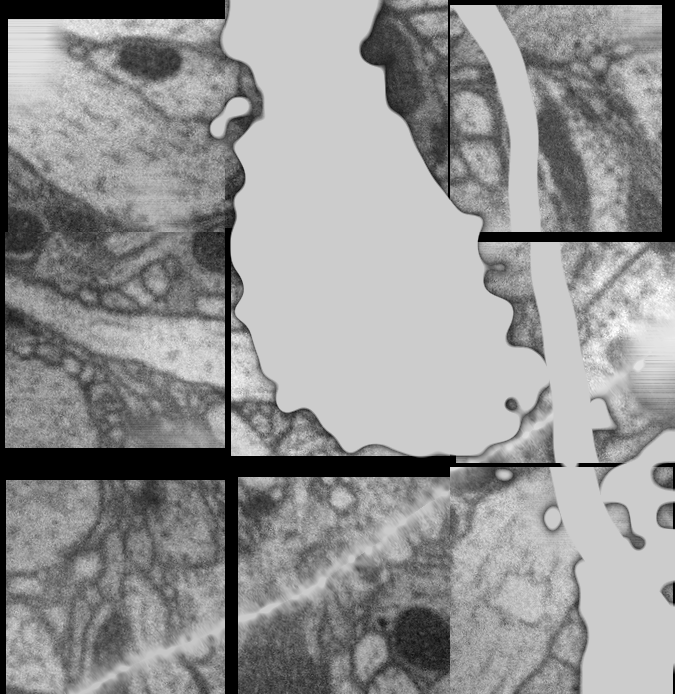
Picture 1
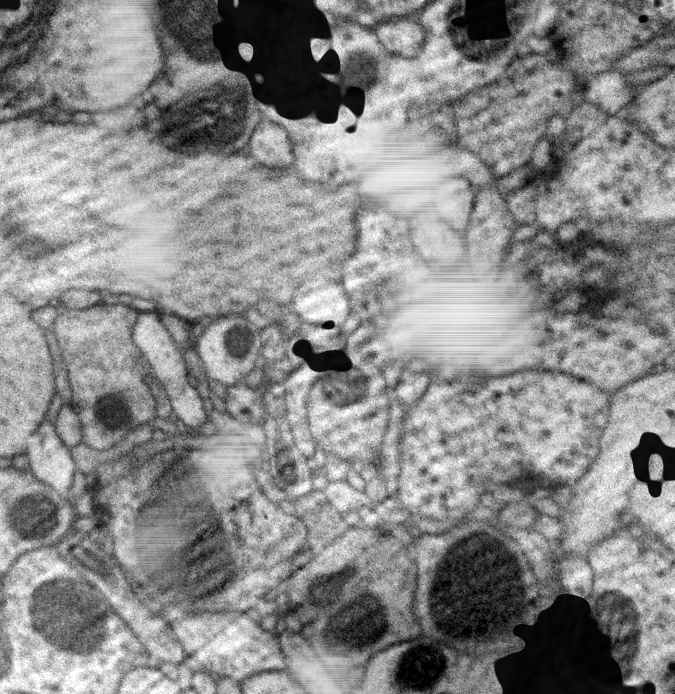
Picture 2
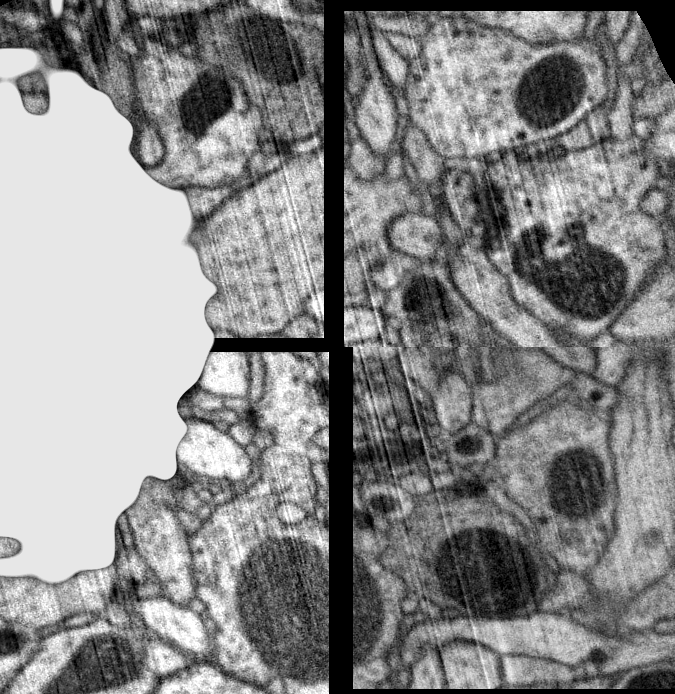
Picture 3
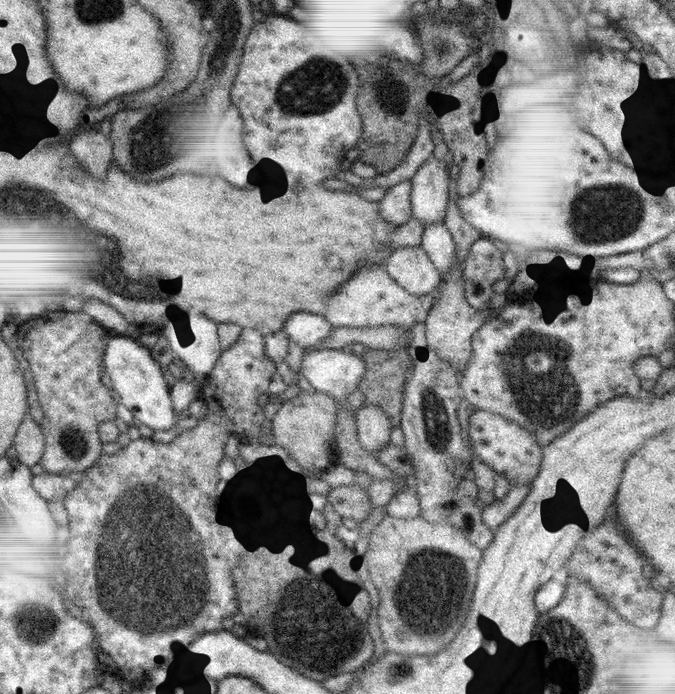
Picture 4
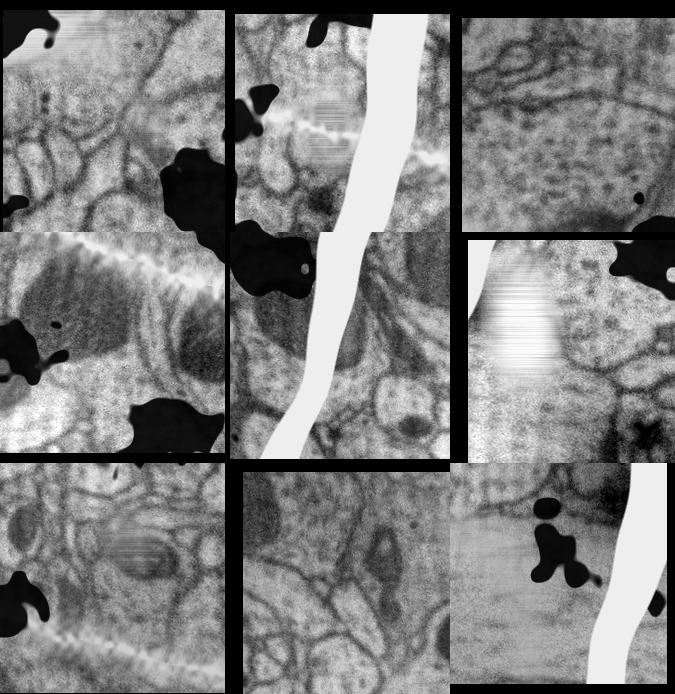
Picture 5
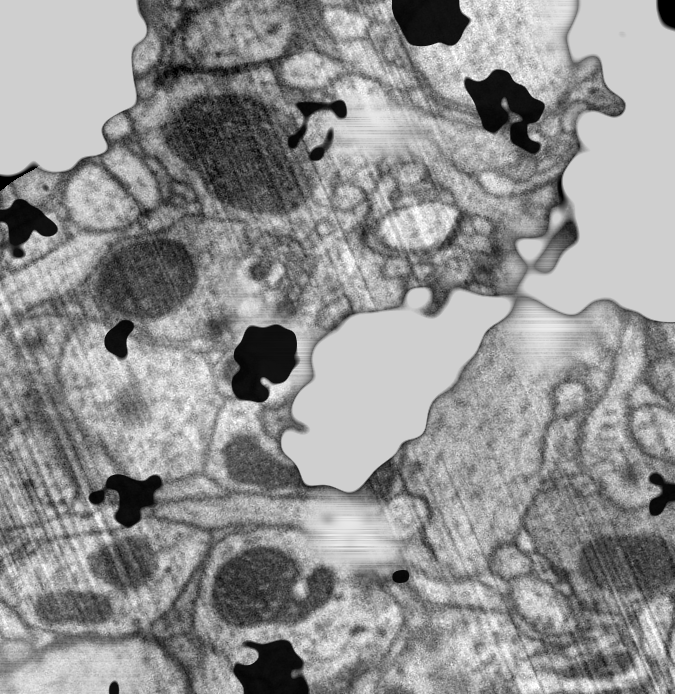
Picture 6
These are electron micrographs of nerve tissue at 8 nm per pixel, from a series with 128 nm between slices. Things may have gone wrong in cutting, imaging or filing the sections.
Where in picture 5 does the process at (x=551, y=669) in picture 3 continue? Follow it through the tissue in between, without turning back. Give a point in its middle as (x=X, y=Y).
(x=349, y=604)

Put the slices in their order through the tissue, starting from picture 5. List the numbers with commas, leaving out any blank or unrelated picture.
5, 2, 4, 3, 6, 1

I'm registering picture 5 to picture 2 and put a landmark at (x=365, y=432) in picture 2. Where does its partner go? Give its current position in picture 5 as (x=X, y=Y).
(x=168, y=610)

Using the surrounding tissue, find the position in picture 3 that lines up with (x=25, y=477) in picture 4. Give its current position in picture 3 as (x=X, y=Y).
(x=141, y=584)

